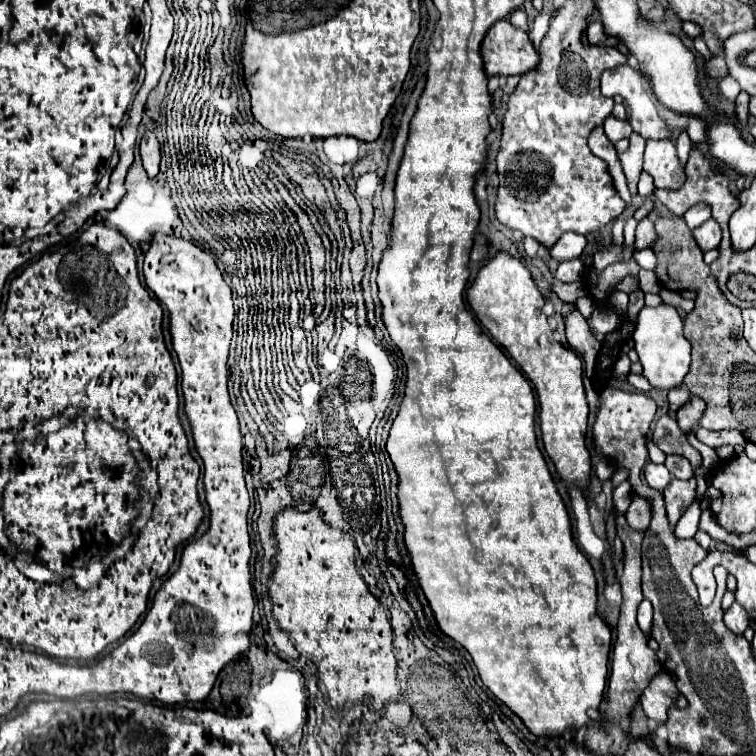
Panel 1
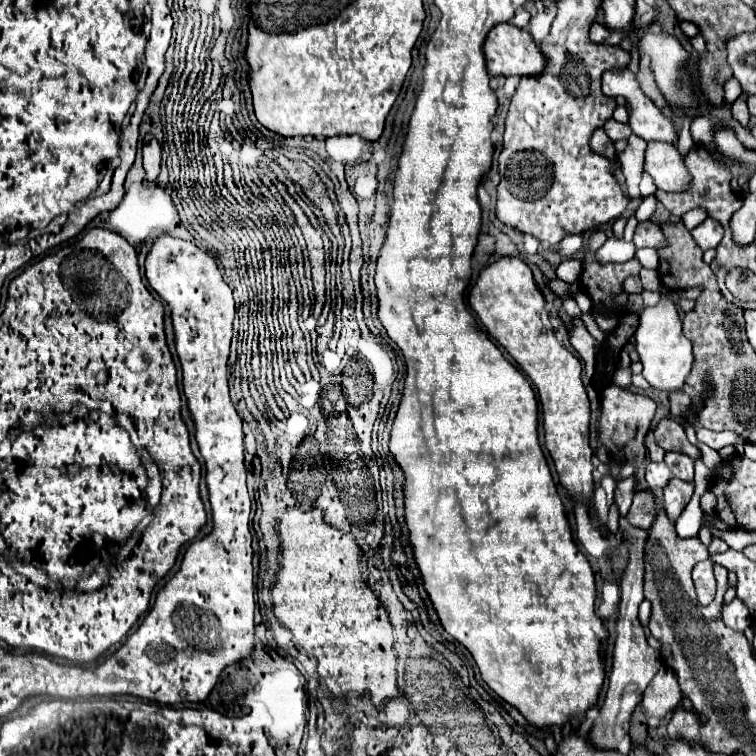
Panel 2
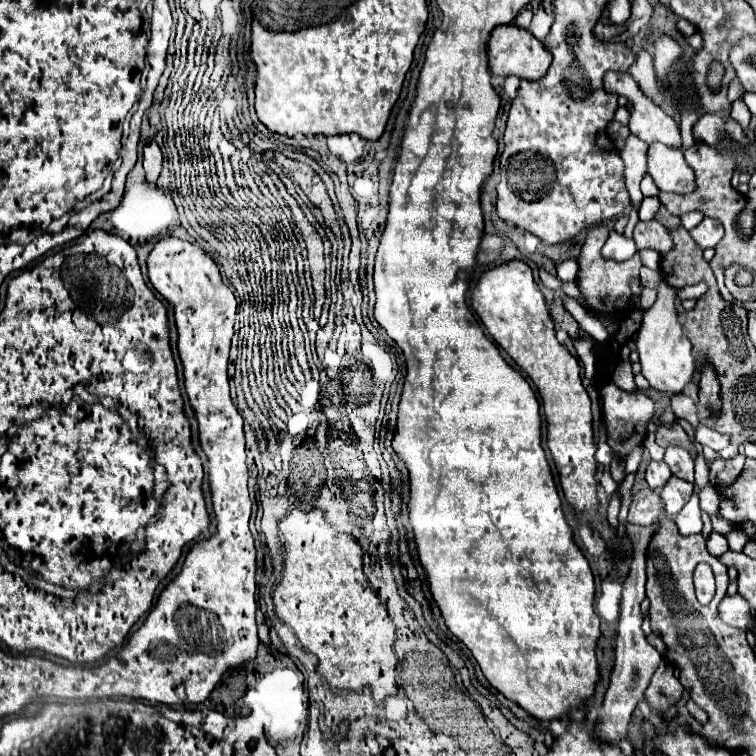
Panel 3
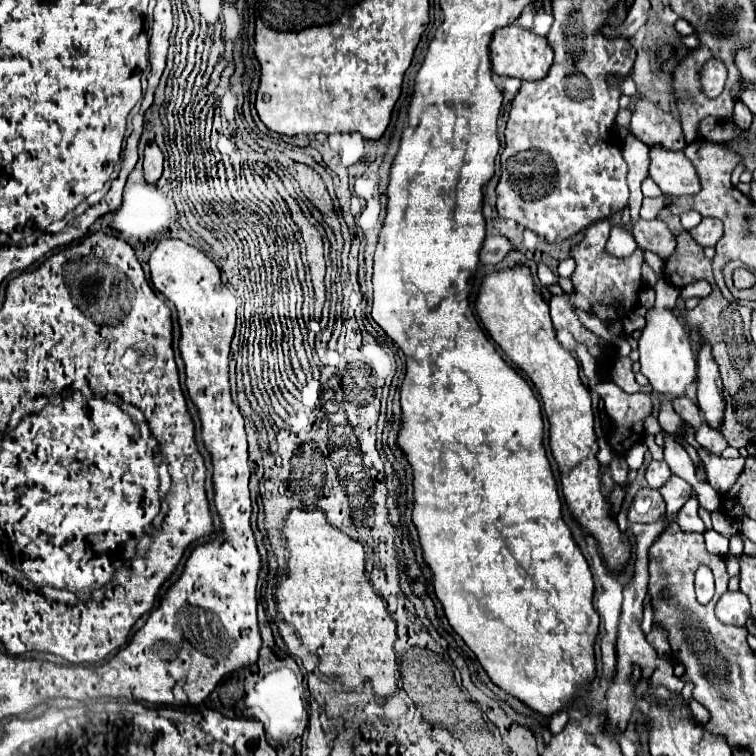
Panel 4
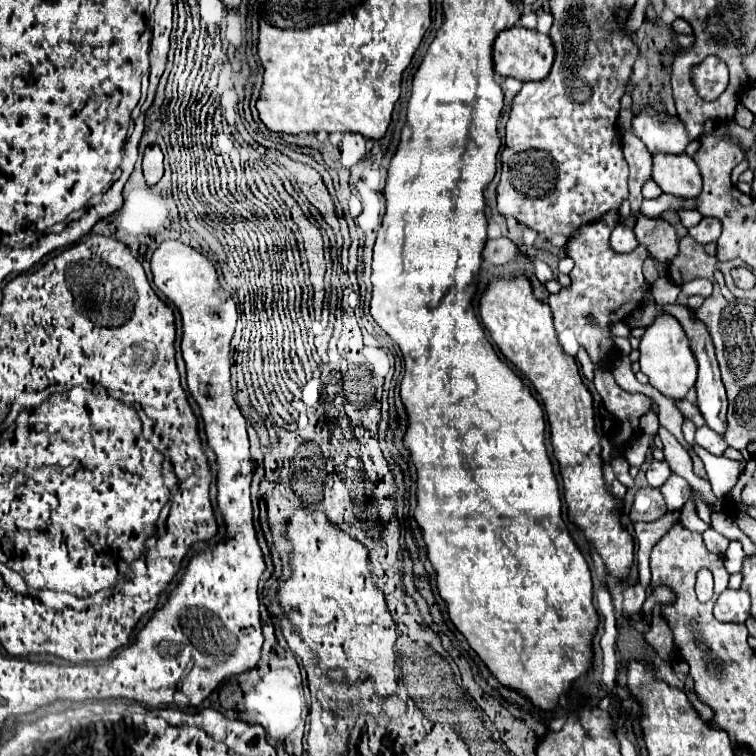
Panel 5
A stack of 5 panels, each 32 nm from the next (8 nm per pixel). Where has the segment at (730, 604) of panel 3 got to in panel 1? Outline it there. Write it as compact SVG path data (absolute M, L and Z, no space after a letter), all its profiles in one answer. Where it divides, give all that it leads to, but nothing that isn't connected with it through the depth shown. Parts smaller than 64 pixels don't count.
M734 602L734 604L724 612L724 624L726 624L732 632L742 634L742 632L748 628L748 624L750 624L750 616L748 616L748 612L744 612L744 608L742 608L738 602Z

